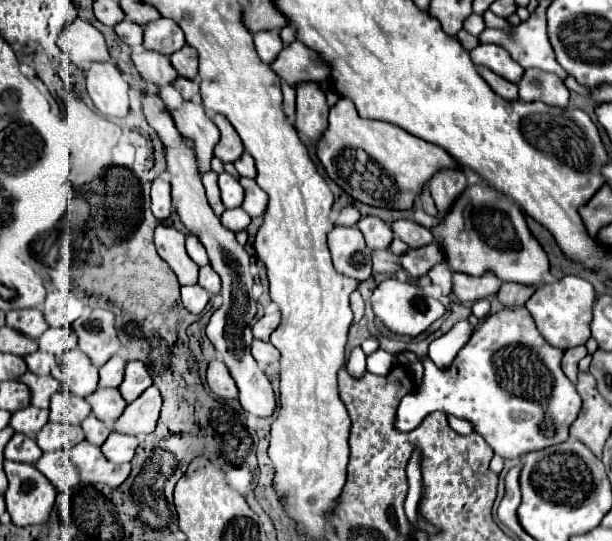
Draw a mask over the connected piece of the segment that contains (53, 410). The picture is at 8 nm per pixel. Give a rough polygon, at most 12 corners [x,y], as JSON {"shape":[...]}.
{"shape":[[54,393],[48,409],[50,421],[90,415],[86,399]]}

